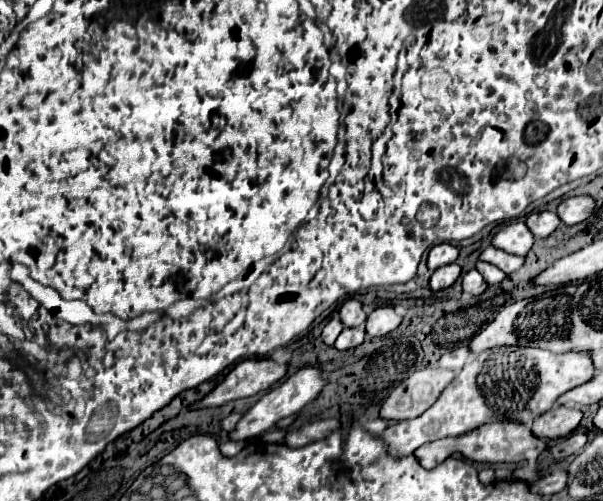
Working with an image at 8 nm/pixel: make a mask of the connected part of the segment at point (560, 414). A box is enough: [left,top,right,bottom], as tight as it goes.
[533,407,583,439]

